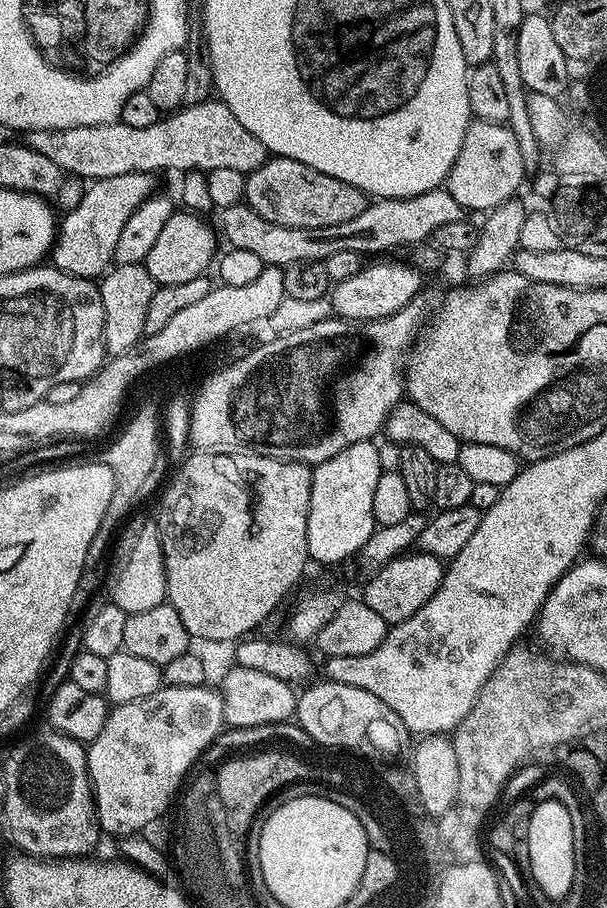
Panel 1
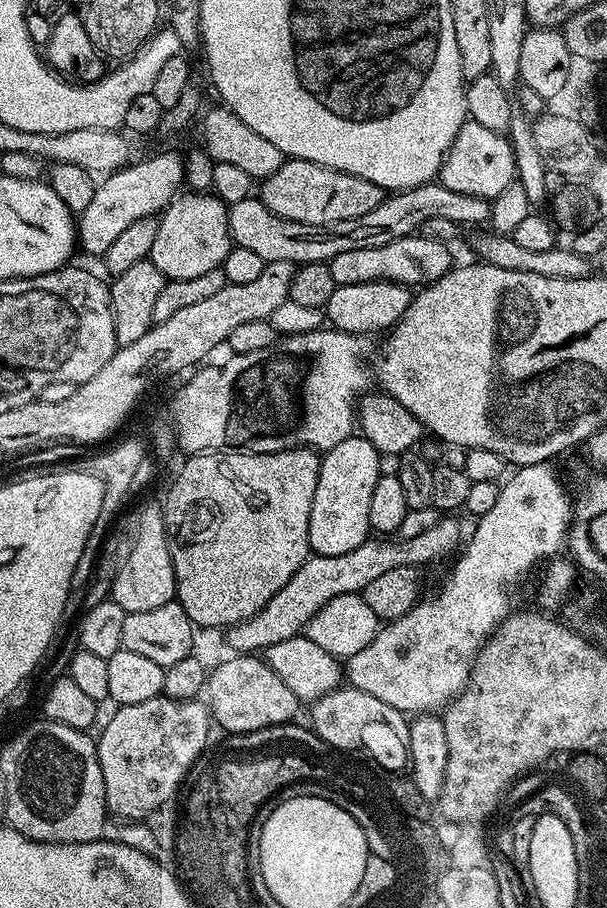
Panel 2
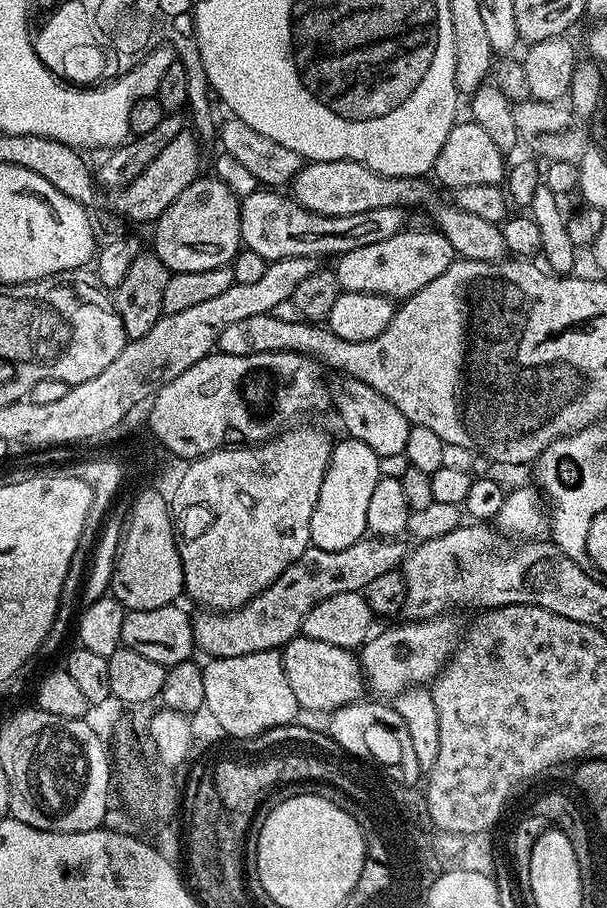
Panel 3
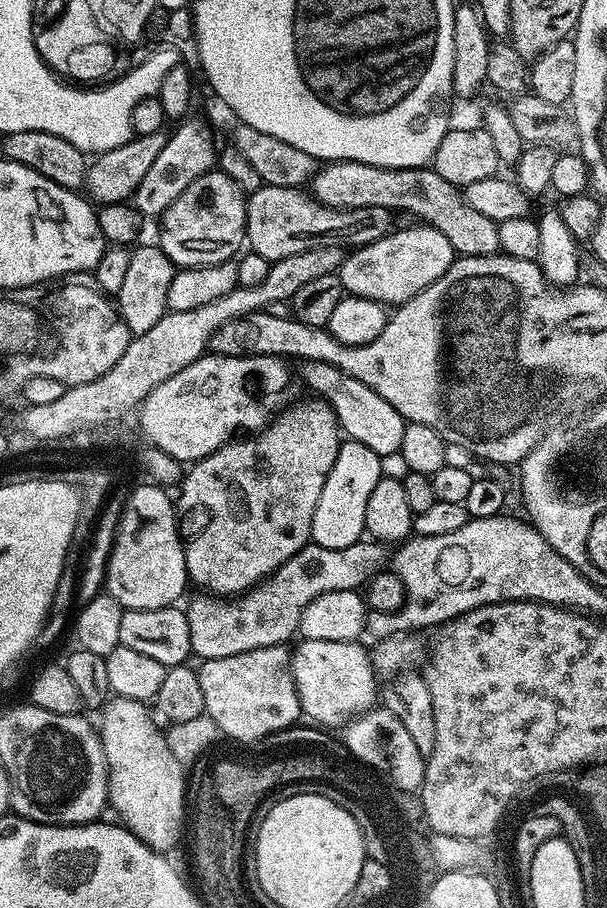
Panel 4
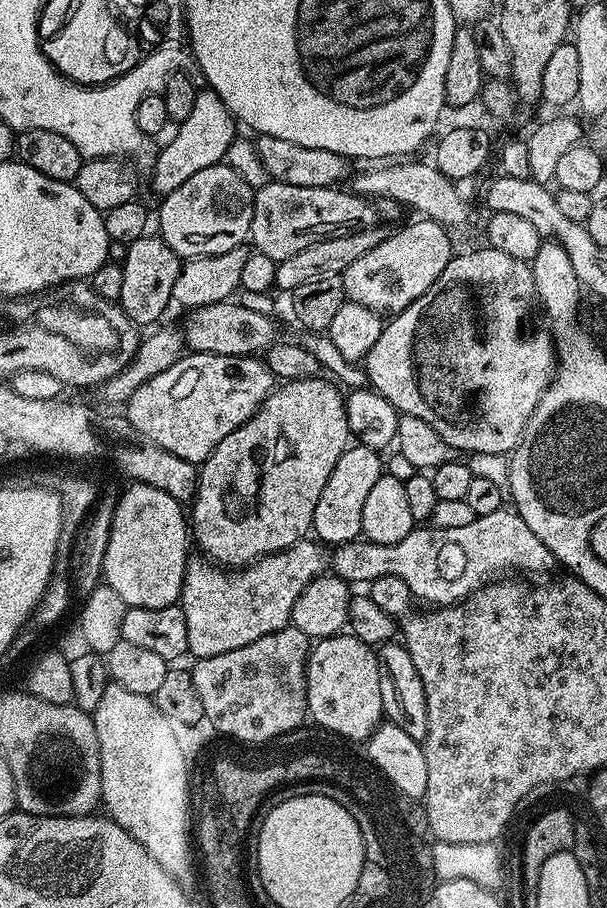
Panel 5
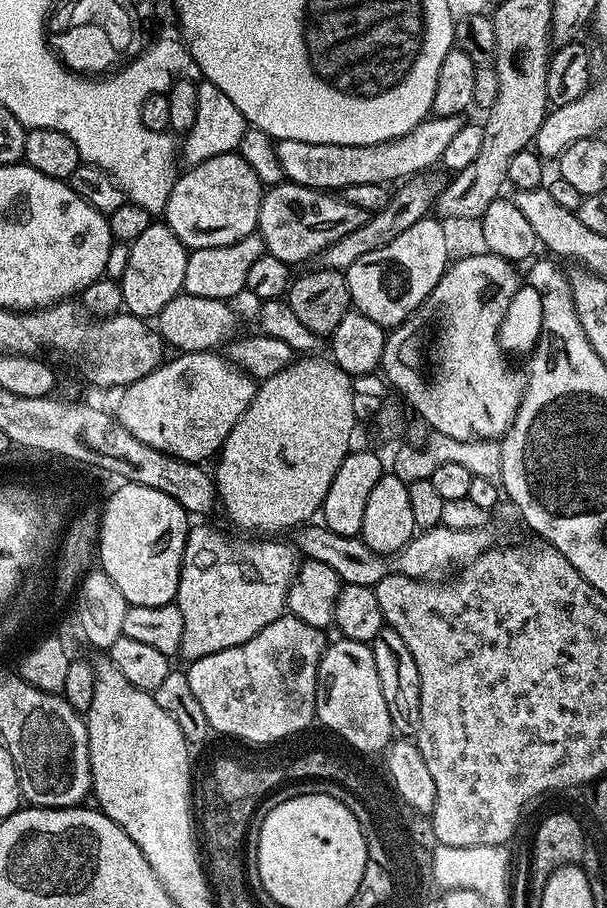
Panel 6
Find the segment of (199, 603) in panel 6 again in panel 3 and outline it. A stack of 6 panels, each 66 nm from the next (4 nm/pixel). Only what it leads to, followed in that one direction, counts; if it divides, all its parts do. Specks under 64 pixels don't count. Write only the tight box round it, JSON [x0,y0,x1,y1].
[192,538,406,658]

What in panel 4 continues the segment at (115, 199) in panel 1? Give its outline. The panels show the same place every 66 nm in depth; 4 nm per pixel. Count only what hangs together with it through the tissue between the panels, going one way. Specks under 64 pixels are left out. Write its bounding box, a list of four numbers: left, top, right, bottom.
[134,119,218,218]

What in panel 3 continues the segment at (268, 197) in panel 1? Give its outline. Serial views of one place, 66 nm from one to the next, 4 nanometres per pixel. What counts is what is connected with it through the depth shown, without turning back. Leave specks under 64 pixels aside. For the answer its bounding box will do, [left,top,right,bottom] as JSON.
[290,160,437,216]

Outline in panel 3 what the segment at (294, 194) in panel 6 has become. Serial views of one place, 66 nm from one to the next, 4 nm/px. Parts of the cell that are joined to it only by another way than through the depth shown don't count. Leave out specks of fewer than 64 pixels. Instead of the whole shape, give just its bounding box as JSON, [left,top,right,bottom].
[240,190,405,262]

